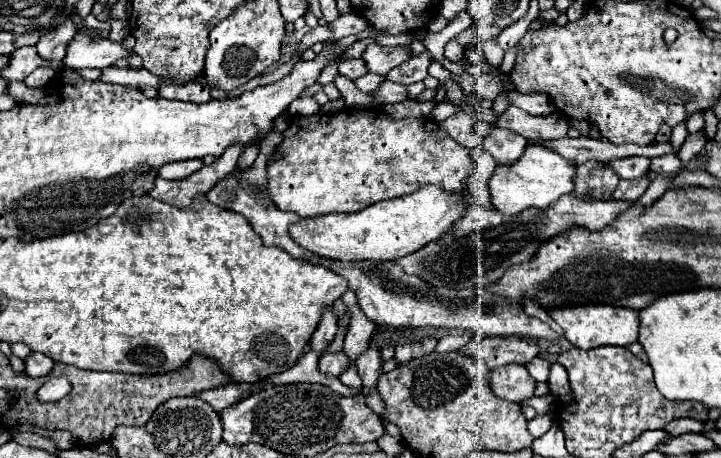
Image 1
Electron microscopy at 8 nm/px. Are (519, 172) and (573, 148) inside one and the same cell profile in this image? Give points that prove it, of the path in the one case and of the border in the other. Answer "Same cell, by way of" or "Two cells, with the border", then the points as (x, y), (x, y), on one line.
Two cells, with the border (532, 143), (553, 149), (564, 159), (576, 165)

